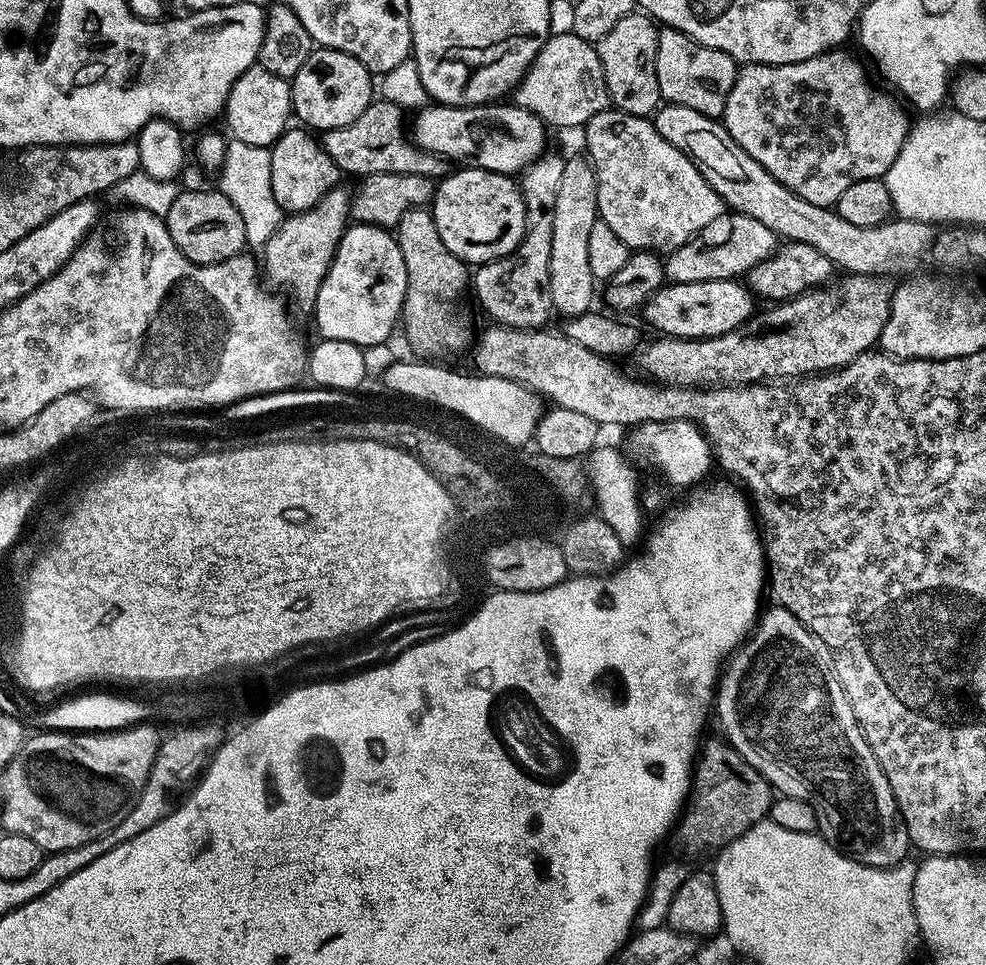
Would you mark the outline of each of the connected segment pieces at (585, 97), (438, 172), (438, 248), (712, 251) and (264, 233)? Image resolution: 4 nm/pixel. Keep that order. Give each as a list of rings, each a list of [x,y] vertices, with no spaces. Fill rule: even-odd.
[[[572,32],[549,35],[542,50],[516,85],[514,103],[519,108],[530,110],[530,114],[543,120],[549,129],[579,129],[587,124],[591,116],[605,111],[609,107],[610,97],[595,43],[578,38]]]
[[[381,98],[373,99],[368,108],[362,110],[362,114],[354,118],[354,122],[350,122],[350,126],[329,128],[323,133],[322,143],[326,154],[330,154],[333,162],[340,167],[341,173],[348,175],[349,172],[350,175],[356,176],[355,178],[363,178],[370,174],[422,174],[433,178],[443,177],[446,172],[444,157],[422,150],[410,139],[406,131],[406,120],[404,124],[404,116],[406,116],[405,109],[399,108],[394,102]]]
[[[427,207],[411,208],[406,214],[402,216],[402,222],[398,222],[394,229],[394,235],[398,242],[398,250],[402,250],[402,262],[406,262],[406,274],[408,275],[408,289],[406,290],[406,298],[404,299],[404,310],[402,313],[402,332],[408,335],[408,344],[417,352],[415,354],[420,358],[442,358],[438,356],[456,356],[459,352],[464,352],[473,347],[474,332],[472,336],[472,328],[468,324],[456,324],[460,320],[460,316],[456,313],[455,300],[463,294],[464,291],[469,291],[470,288],[470,268],[463,260],[459,260],[454,254],[450,254],[450,250],[446,250],[446,246],[442,246],[442,238],[438,238],[438,226],[434,226],[434,218],[431,211]]]
[[[737,215],[735,226],[729,227],[728,232],[712,232],[712,240],[704,240],[700,244],[697,238],[686,242],[678,251],[669,253],[665,264],[672,264],[676,272],[667,272],[665,277],[675,284],[689,284],[690,282],[735,280],[743,277],[758,262],[762,262],[767,256],[772,255],[778,247],[778,237],[770,230],[770,226],[762,226],[758,218]],[[736,224],[740,229],[736,229]],[[731,240],[736,244],[728,245]],[[696,248],[704,248],[704,252],[696,252]]]
[[[231,139],[223,166],[218,173],[219,191],[230,198],[230,202],[237,207],[239,214],[242,215],[248,244],[256,248],[263,247],[263,244],[277,232],[284,217],[283,208],[278,206],[277,199],[274,198],[270,181],[271,157],[272,153],[267,148],[251,146],[250,143]]]

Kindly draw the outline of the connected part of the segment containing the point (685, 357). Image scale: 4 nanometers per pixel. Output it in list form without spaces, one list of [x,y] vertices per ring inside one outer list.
[[[854,276],[837,279],[823,288],[813,288],[792,300],[777,303],[769,312],[755,315],[742,328],[727,332],[713,340],[682,340],[679,336],[656,338],[647,348],[641,347],[640,368],[653,381],[678,384],[682,388],[711,388],[713,386],[743,386],[761,382],[784,382],[789,378],[807,378],[844,368],[863,352],[877,347],[882,326],[890,318],[893,285],[883,276]]]

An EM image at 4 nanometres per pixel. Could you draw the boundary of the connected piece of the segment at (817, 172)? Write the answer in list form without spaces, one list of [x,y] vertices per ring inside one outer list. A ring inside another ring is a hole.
[[[829,50],[797,64],[743,65],[737,71],[730,98],[726,98],[722,117],[730,138],[734,138],[758,166],[798,194],[798,198],[806,198],[806,202],[823,208],[832,208],[838,198],[842,198],[846,186],[883,178],[886,170],[894,166],[894,158],[898,158],[898,150],[902,150],[902,142],[910,131],[905,105],[895,95],[879,92],[867,70],[844,51]]]

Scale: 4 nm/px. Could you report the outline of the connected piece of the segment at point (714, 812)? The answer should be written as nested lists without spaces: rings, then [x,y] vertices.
[[[705,739],[699,745],[692,769],[692,786],[688,799],[674,825],[676,844],[688,856],[700,856],[703,852],[712,854],[725,848],[727,844],[734,842],[734,838],[746,834],[750,826],[765,819],[774,801],[774,789],[766,782],[766,778],[762,778],[762,774],[758,774],[758,770],[754,770],[754,766],[750,766],[750,762],[746,762],[746,758],[742,758],[742,754],[738,754],[738,750],[732,747],[727,739],[719,739]]]

